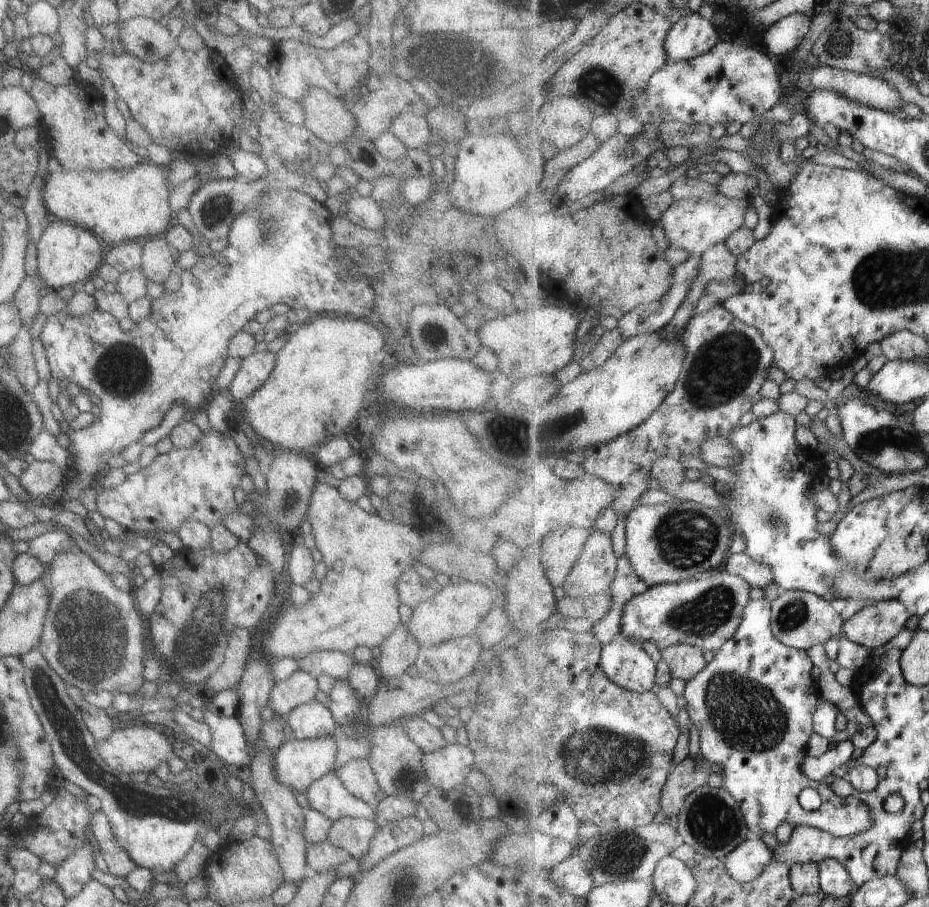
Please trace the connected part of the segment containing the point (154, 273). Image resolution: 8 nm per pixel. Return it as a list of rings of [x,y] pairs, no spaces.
[[[163,236],[141,241],[140,269],[146,280],[162,283],[175,270],[173,254]]]

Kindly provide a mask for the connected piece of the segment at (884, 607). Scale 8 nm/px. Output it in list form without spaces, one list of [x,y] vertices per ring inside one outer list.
[[[897,599],[870,603],[844,622],[843,636],[873,651],[905,629],[910,616],[905,604]]]

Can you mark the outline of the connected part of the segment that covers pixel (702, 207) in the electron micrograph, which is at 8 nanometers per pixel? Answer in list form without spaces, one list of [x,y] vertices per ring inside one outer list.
[[[721,193],[707,194],[703,198],[678,199],[662,215],[662,226],[669,246],[681,248],[690,255],[702,255],[706,250],[726,240],[744,224],[750,200],[732,199]]]

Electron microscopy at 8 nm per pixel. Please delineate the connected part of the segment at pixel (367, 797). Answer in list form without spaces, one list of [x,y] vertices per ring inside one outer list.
[[[367,759],[349,760],[333,771],[351,796],[366,803],[377,796],[380,788]]]

